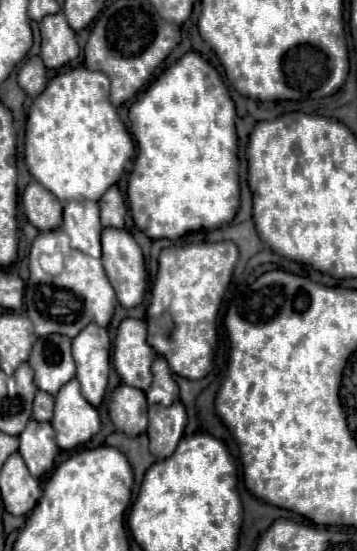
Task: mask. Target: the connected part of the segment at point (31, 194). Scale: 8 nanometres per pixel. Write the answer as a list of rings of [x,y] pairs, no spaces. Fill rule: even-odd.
[[[32,181],[26,187],[22,195],[22,207],[28,221],[40,231],[54,231],[62,223],[60,201],[48,189],[44,189],[38,181]]]

